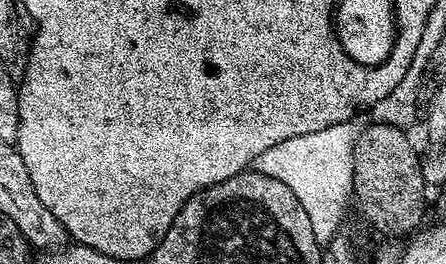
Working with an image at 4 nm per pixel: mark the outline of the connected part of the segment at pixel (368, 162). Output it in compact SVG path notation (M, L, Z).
M371 122L370 127L362 127L358 132L358 143L354 147L354 189L352 199L358 202L362 215L379 231L382 237L406 235L417 232L423 226L422 214L426 211L428 186L422 176L422 162L410 144L407 132L401 127Z

